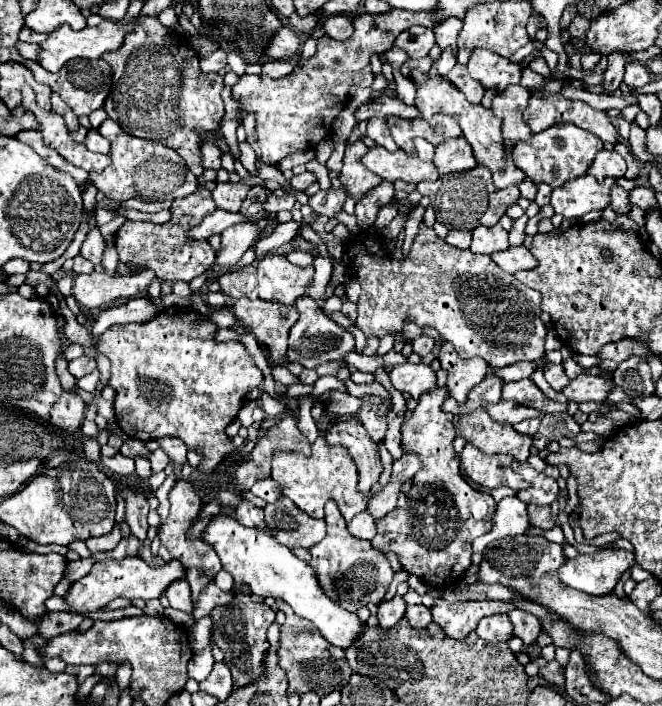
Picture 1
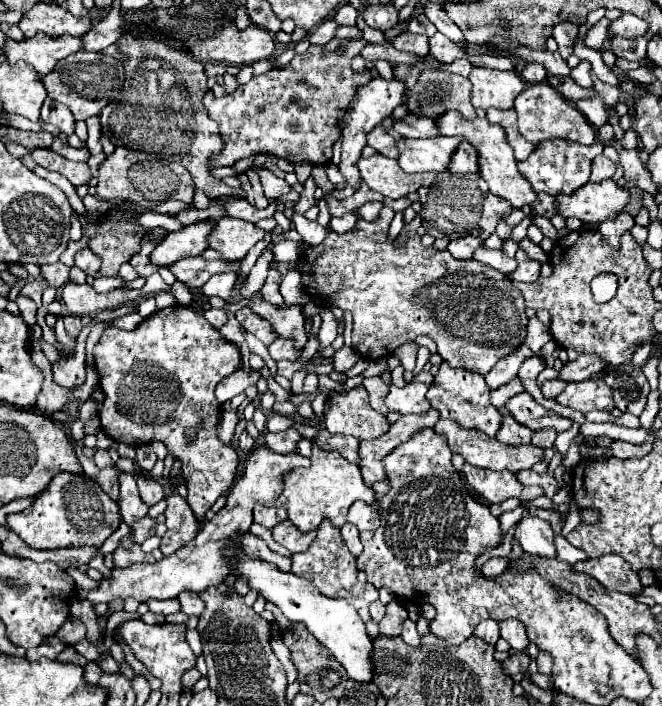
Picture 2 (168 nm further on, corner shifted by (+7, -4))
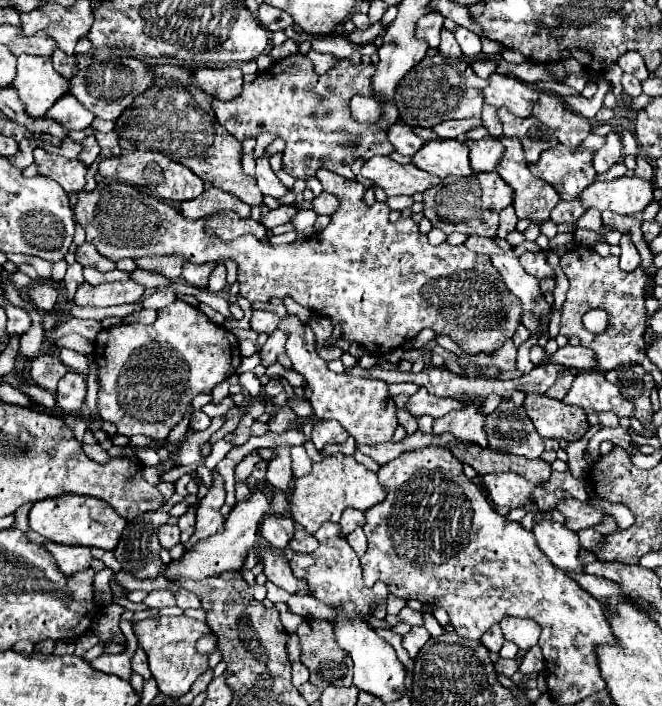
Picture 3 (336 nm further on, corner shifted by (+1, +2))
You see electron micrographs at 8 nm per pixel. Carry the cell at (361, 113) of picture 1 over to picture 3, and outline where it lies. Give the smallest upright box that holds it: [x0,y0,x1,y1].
[433,119,481,139]

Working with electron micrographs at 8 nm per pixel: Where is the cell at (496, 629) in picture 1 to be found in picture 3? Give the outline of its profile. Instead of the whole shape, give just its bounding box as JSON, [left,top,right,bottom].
[481,625,503,653]

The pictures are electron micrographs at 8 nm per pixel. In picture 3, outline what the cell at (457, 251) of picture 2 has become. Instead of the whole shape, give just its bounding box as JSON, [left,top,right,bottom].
[465,235,501,255]

